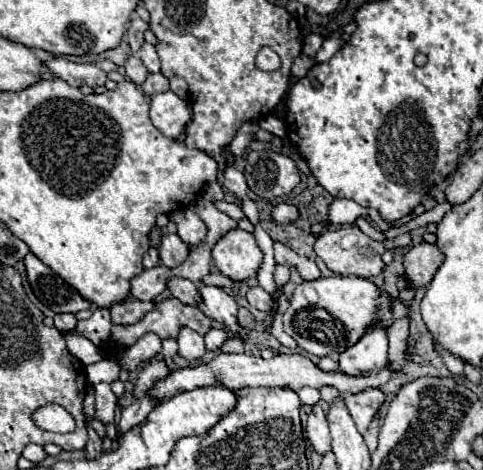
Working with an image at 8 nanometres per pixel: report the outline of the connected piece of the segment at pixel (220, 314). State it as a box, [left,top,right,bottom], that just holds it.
[197,282,241,334]

